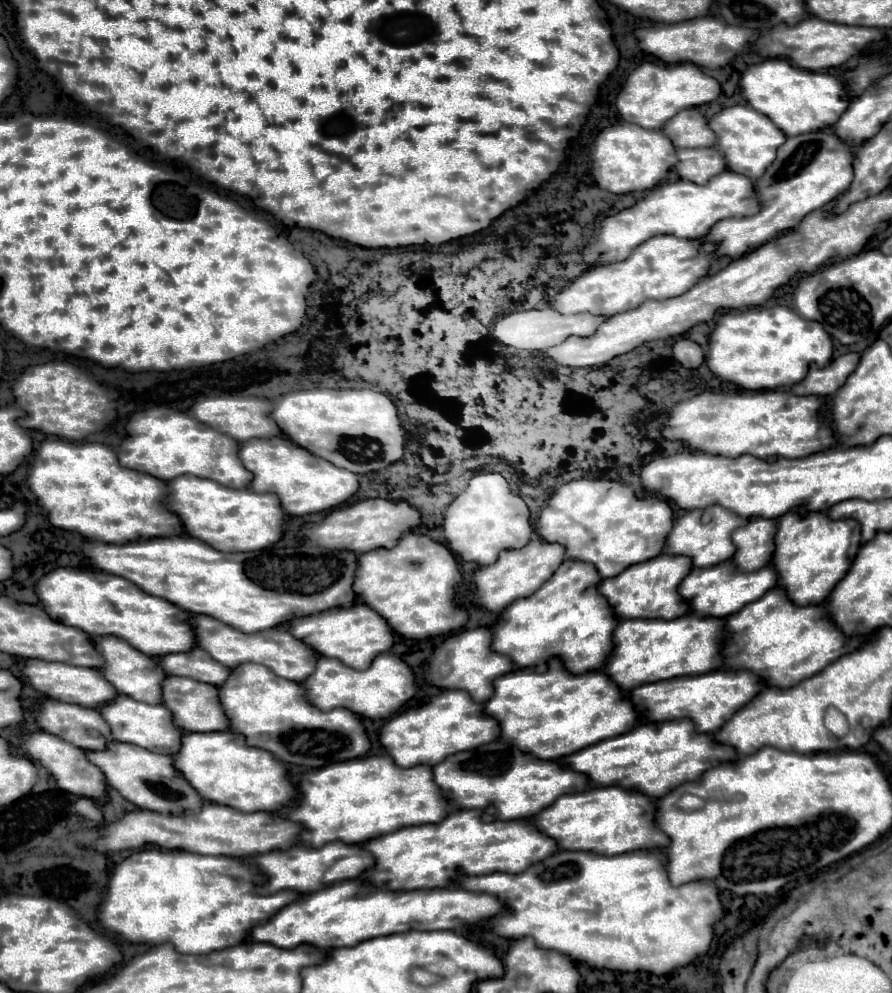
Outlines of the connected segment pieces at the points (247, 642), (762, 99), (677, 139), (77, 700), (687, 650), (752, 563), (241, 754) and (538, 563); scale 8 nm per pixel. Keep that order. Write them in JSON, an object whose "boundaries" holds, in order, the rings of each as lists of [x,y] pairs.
{"boundaries":[[[[196,614],[188,622],[192,624],[196,646],[206,650],[216,662],[220,662],[226,668],[236,668],[236,664],[244,664],[244,662],[256,662],[270,668],[276,676],[294,682],[302,682],[314,672],[316,652],[308,648],[304,642],[296,640],[290,632],[284,632],[282,628],[268,628],[256,634],[246,634],[206,614]]],[[[776,58],[748,66],[740,78],[740,88],[746,102],[760,114],[768,116],[788,138],[832,126],[836,116],[840,116],[850,104],[844,84],[836,76],[794,68],[786,60]]],[[[688,108],[670,118],[660,130],[664,136],[672,140],[676,148],[700,148],[712,146],[712,132],[708,132],[708,124],[704,124],[704,116],[696,108]]],[[[30,658],[26,660],[22,674],[28,678],[30,686],[36,692],[46,694],[48,698],[54,698],[60,702],[72,702],[86,708],[98,708],[116,696],[112,684],[108,684],[96,668],[80,668],[80,666],[72,666],[64,662],[46,662],[46,660]]],[[[692,614],[676,620],[622,620],[614,630],[614,648],[608,654],[602,672],[608,674],[624,692],[660,680],[706,674],[722,666],[718,654],[722,636],[724,620],[700,618]]],[[[754,518],[746,526],[740,526],[732,534],[732,542],[736,552],[732,562],[738,572],[754,572],[768,566],[774,552],[774,534],[776,520]]],[[[184,732],[180,750],[172,758],[176,772],[180,772],[204,800],[240,812],[276,812],[292,800],[292,784],[284,764],[268,756],[268,752],[260,752],[260,748],[248,748],[244,736],[236,736],[236,732]]],[[[538,538],[530,540],[524,548],[504,550],[500,552],[498,562],[490,566],[482,566],[472,574],[472,588],[470,588],[472,604],[490,612],[500,612],[508,604],[512,604],[512,600],[536,592],[536,588],[540,588],[540,584],[544,584],[544,580],[548,580],[548,576],[556,572],[562,560],[564,560],[564,548],[560,544],[548,544]]]]}

